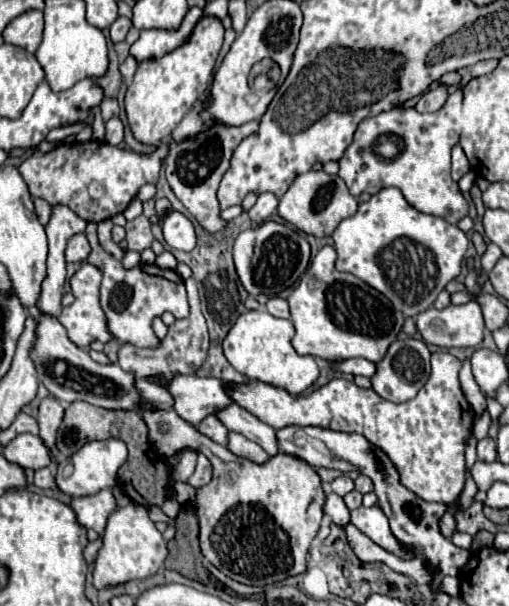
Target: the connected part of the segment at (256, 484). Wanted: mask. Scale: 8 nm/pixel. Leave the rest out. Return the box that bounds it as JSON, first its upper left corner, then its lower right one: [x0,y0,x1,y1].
[141,403,323,587]

